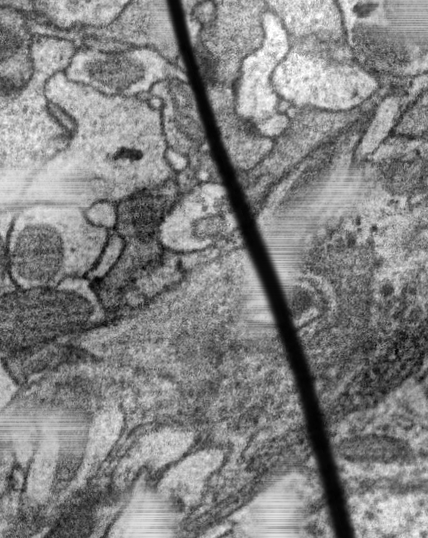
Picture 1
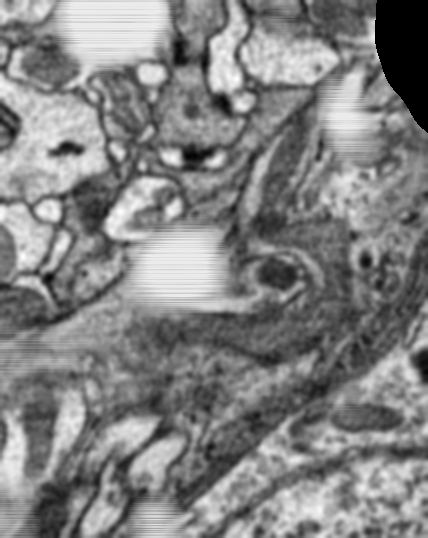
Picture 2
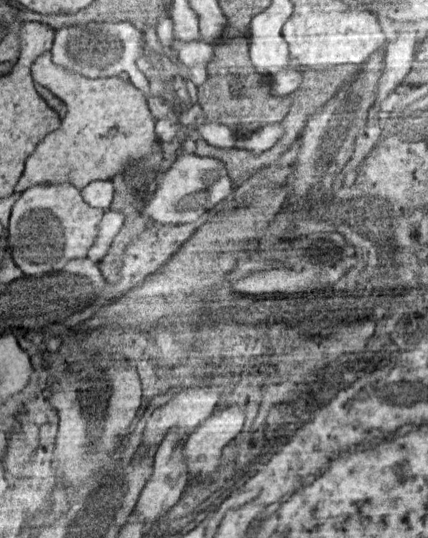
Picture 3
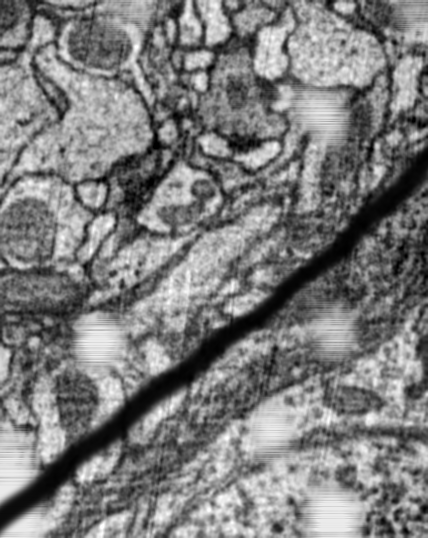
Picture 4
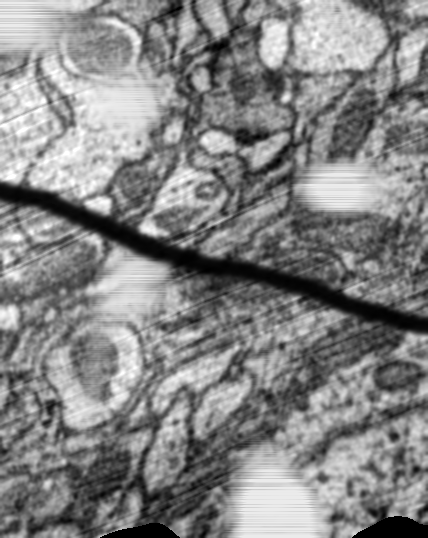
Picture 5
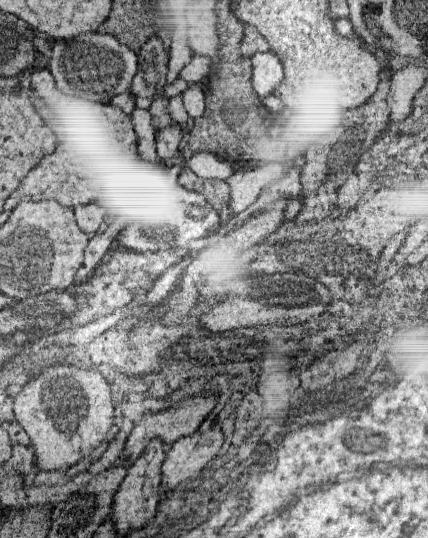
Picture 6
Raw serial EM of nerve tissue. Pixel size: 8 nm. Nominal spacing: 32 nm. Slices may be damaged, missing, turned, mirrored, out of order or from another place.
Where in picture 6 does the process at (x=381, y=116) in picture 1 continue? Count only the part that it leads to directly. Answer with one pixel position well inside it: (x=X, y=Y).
(x=407, y=83)

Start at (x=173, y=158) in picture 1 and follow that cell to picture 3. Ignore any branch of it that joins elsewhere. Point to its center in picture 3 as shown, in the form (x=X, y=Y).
(x=167, y=129)

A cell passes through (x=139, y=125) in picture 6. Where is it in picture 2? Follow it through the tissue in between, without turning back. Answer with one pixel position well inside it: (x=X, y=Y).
(x=66, y=66)

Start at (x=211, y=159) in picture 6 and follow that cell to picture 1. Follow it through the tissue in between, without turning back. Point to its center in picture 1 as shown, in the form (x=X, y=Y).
(x=202, y=218)

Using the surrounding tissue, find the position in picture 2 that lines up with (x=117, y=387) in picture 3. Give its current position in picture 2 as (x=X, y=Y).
(x=64, y=403)

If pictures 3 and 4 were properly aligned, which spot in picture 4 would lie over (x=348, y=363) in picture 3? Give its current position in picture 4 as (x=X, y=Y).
(x=299, y=360)

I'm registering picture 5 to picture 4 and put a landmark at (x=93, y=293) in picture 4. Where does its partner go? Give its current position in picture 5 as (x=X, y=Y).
(x=114, y=254)

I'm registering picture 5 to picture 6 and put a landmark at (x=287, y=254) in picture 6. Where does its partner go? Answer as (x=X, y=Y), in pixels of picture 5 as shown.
(x=300, y=228)

